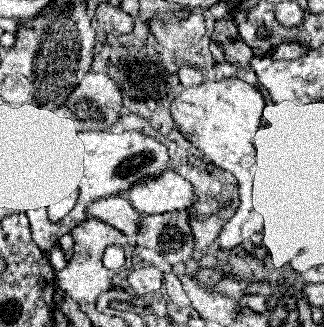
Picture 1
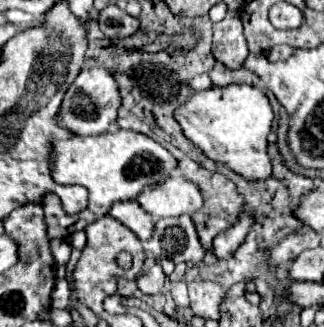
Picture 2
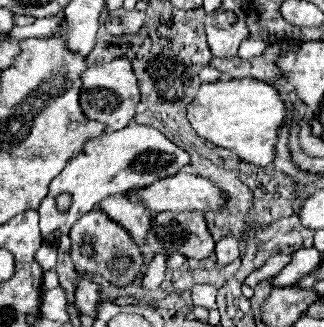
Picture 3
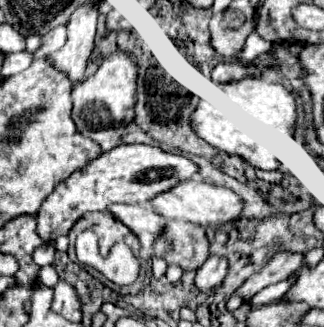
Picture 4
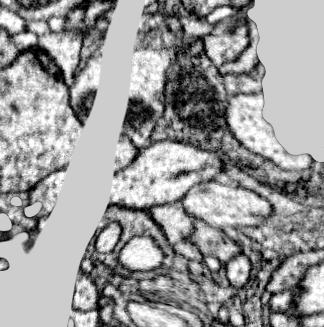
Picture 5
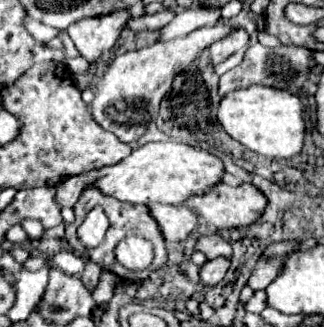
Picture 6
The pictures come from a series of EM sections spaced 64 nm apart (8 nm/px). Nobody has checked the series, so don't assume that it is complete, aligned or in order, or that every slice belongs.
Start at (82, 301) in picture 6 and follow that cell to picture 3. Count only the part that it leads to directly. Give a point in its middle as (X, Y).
(54, 302)

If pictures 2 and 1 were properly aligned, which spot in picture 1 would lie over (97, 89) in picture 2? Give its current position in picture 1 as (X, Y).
(106, 90)

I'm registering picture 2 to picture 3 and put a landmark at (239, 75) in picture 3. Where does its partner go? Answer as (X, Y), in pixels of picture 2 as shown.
(240, 85)

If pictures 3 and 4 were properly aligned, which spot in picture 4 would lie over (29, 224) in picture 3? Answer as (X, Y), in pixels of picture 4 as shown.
(24, 230)

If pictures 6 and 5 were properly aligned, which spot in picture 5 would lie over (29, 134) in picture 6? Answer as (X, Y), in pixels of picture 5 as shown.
(15, 132)

